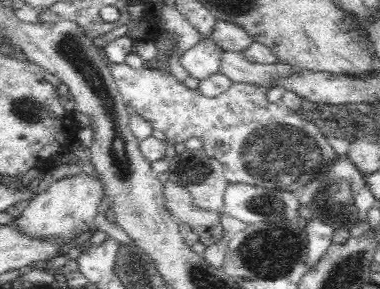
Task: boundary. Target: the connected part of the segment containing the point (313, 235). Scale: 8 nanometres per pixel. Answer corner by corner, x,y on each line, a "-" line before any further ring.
314,218
308,220
305,228
308,241
308,249
304,262
306,272
313,270
319,264
323,255
332,244
334,229

